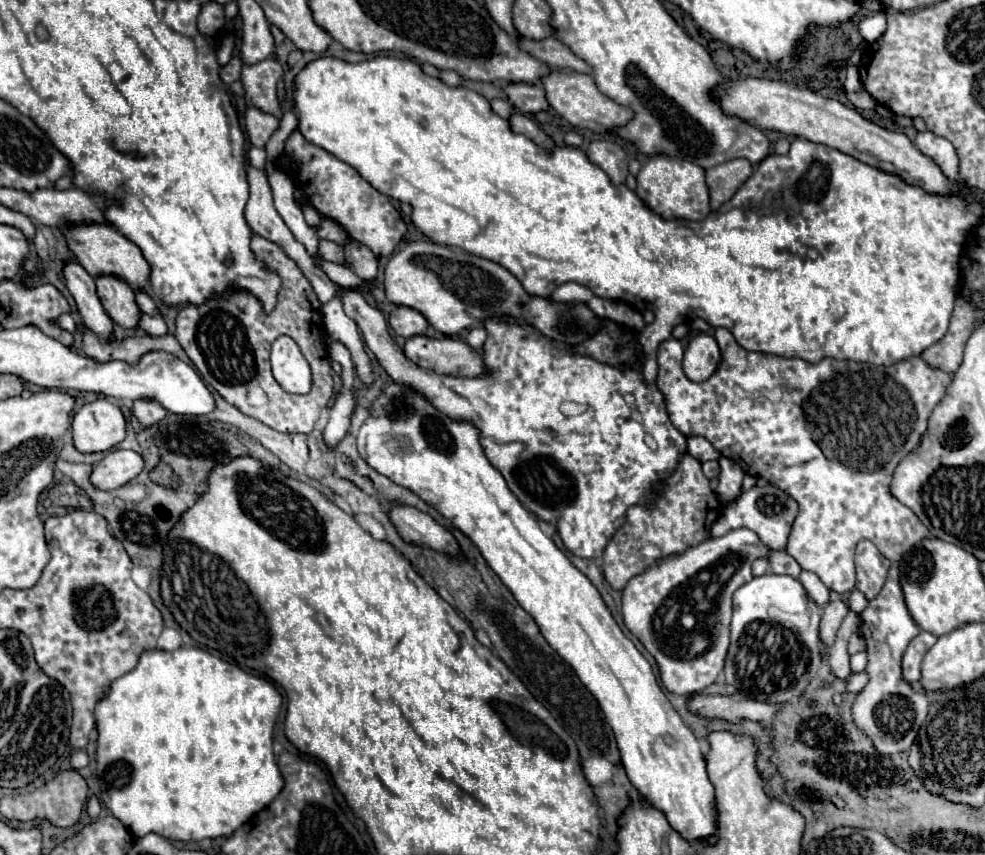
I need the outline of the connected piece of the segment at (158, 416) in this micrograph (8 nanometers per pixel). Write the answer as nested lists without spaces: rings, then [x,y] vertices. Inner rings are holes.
[[[137,400],[133,404],[133,414],[137,416],[137,420],[147,428],[147,426],[153,426],[161,420],[165,420],[167,412],[159,406],[159,404],[153,404],[151,400]]]

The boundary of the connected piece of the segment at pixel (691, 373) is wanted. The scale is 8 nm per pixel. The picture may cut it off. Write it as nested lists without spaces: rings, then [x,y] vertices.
[[[697,334],[689,340],[683,356],[683,372],[693,382],[707,380],[719,366],[721,354],[713,336]]]

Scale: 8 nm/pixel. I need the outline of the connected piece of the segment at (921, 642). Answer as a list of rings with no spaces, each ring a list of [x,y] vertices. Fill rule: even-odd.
[[[921,630],[911,644],[905,650],[903,656],[903,676],[907,682],[919,682],[921,678],[921,660],[927,654],[927,650],[937,642],[937,636],[933,636],[931,632]]]

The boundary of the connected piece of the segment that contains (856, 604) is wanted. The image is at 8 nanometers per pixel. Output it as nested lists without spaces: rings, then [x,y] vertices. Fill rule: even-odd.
[[[853,590],[853,592],[851,592],[851,598],[849,598],[849,608],[851,608],[855,614],[859,614],[865,606],[867,606],[867,598],[865,598],[859,590]]]

